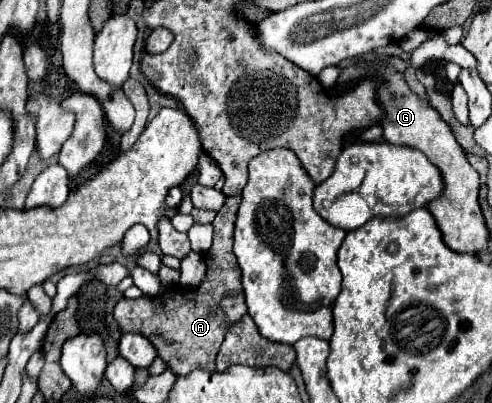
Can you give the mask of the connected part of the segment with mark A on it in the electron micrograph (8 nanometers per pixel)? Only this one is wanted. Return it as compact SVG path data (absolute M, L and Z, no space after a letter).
M240 195L228 197L214 219L214 243L210 251L204 253L208 271L198 289L188 291L174 287L170 295L162 293L158 297L120 299L114 307L114 319L120 327L120 333L142 333L156 347L158 357L166 359L170 369L178 375L190 375L196 369L206 369L210 373L216 371L216 355L228 327L248 313L240 285L242 273L232 251L232 235L240 201Z

